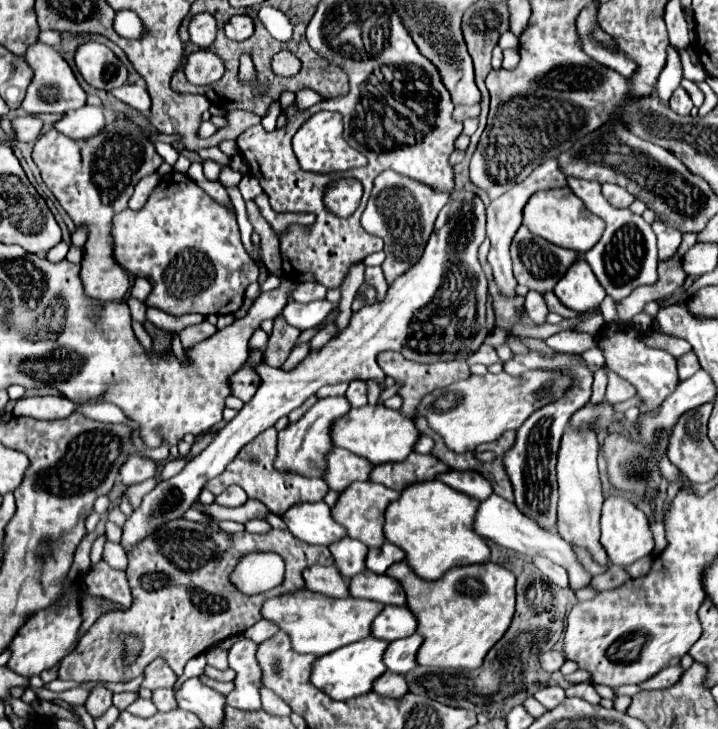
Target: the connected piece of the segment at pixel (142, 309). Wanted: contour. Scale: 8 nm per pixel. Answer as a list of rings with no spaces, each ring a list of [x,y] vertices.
[[[128,298],[126,300],[126,304],[130,306],[130,312],[132,312],[132,316],[138,320],[138,322],[146,322],[146,304],[144,302],[140,302],[140,300],[136,300],[136,298]]]

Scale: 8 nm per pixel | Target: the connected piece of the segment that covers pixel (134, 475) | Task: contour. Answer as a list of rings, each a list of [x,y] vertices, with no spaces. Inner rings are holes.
[[[138,456],[128,458],[128,462],[120,468],[120,476],[122,476],[122,482],[126,486],[140,484],[140,482],[144,482],[148,478],[154,478],[156,474],[158,474],[156,462],[146,460],[146,458],[138,458]]]

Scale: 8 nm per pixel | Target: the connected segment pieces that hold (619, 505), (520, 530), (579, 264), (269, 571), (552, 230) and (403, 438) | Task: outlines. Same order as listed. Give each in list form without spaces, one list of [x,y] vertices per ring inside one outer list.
[[[608,496],[604,500],[602,506],[602,536],[600,542],[608,554],[610,564],[618,564],[618,566],[628,566],[644,556],[648,556],[654,548],[654,540],[652,540],[652,532],[648,528],[648,518],[642,510],[638,510],[628,498],[624,496]]]
[[[492,494],[488,496],[488,500],[482,500],[476,516],[474,516],[474,524],[472,524],[474,532],[486,540],[492,540],[504,548],[510,548],[518,554],[526,554],[526,556],[546,556],[550,560],[554,560],[556,564],[564,566],[568,576],[570,576],[570,588],[578,590],[578,588],[586,588],[590,584],[590,576],[584,572],[584,568],[576,562],[576,556],[570,548],[570,544],[566,540],[562,540],[558,536],[558,532],[548,532],[544,528],[540,528],[534,520],[530,520],[528,516],[524,516],[512,502]]]
[[[584,258],[576,260],[572,268],[558,280],[554,286],[554,294],[560,298],[560,302],[576,312],[586,312],[590,308],[596,308],[602,298],[606,296],[604,288],[596,280],[592,268]]]
[[[250,552],[244,554],[240,564],[236,564],[230,580],[238,592],[260,594],[278,584],[284,578],[284,560],[276,552]]]
[[[552,188],[536,192],[524,206],[522,224],[534,234],[556,246],[570,248],[576,252],[588,252],[604,232],[604,220],[594,216],[570,188]]]
[[[384,404],[376,406],[362,406],[362,408],[350,408],[336,424],[332,424],[332,444],[350,450],[356,456],[362,456],[370,460],[370,464],[382,464],[382,462],[400,462],[404,460],[416,440],[418,440],[418,430],[414,426],[412,418],[406,418],[398,410],[390,410]]]

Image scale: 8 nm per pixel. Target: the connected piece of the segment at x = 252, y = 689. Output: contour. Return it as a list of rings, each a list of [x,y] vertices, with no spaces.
[[[240,638],[228,650],[228,664],[236,670],[234,690],[226,696],[226,704],[238,710],[260,710],[260,666],[256,662],[256,644],[252,640]]]

